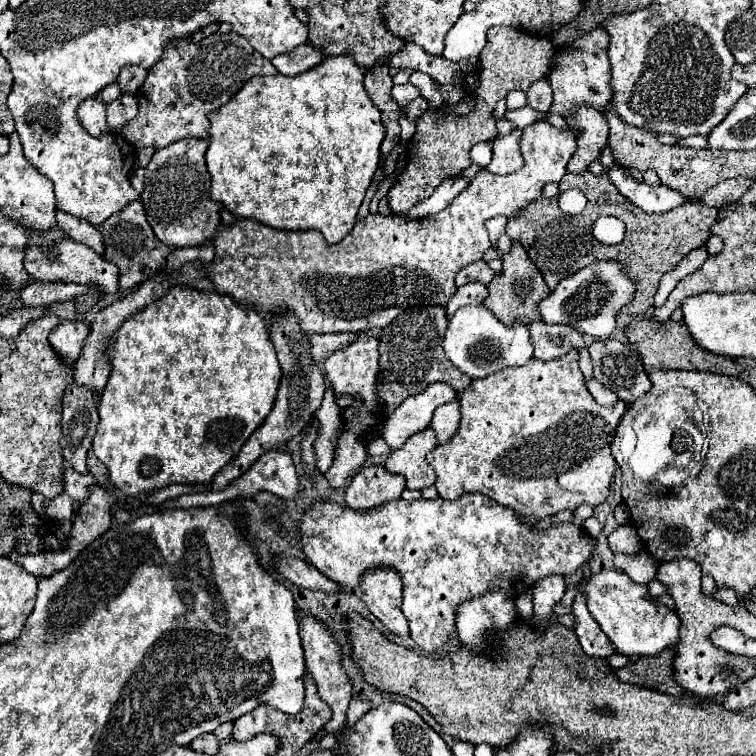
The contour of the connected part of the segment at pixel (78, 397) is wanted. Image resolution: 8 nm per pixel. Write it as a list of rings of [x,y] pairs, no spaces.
[[[72,383],[72,387],[64,391],[62,407],[62,457],[74,471],[86,475],[86,453],[98,425],[96,401],[86,387]]]

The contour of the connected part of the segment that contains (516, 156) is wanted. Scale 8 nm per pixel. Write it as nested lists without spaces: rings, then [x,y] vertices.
[[[514,129],[510,135],[496,137],[492,141],[492,161],[486,167],[490,173],[508,175],[508,173],[518,171],[524,165],[522,155],[520,155],[520,147],[518,147],[520,135],[522,135],[522,131]]]

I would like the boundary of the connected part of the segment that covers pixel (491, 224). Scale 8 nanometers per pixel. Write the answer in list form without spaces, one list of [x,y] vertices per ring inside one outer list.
[[[494,217],[486,221],[486,229],[490,233],[490,241],[494,249],[498,249],[498,239],[504,235],[504,227],[506,227],[506,217]]]

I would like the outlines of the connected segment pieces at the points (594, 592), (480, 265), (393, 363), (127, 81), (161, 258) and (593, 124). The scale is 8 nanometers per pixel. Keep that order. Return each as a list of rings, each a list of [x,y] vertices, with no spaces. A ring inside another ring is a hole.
[[[602,571],[590,579],[584,579],[584,593],[594,621],[608,635],[618,653],[626,657],[658,655],[666,647],[674,647],[678,643],[678,615],[666,605],[646,599],[646,585],[634,583],[624,571]]]
[[[476,261],[476,263],[470,263],[470,265],[466,265],[464,269],[458,271],[458,275],[456,275],[456,285],[460,287],[460,285],[466,285],[466,283],[470,283],[470,281],[480,281],[480,283],[488,285],[488,283],[494,279],[494,275],[496,275],[496,273],[488,267],[486,261]]]
[[[432,305],[410,311],[408,317],[396,317],[380,335],[380,381],[378,395],[386,413],[396,409],[408,395],[420,393],[424,387],[436,381],[452,385],[456,391],[462,391],[472,381],[468,375],[458,371],[442,351],[444,331],[448,327],[446,309]]]
[[[124,67],[124,71],[120,71],[116,83],[120,85],[122,93],[132,93],[138,91],[138,87],[142,87],[146,79],[146,69],[142,67]]]
[[[140,199],[132,201],[128,207],[124,207],[124,211],[118,211],[104,223],[96,225],[96,229],[100,231],[100,235],[104,239],[102,257],[108,259],[110,263],[116,263],[116,267],[120,267],[120,291],[126,291],[126,289],[138,285],[140,281],[150,279],[154,273],[160,271],[168,253],[172,253],[172,247],[160,243],[156,239],[156,235],[152,233],[152,227],[146,221],[146,211],[144,211]]]
[[[580,109],[574,117],[566,119],[574,127],[578,127],[578,137],[576,137],[576,155],[568,161],[568,173],[582,173],[588,169],[592,161],[598,159],[600,149],[606,145],[606,135],[608,135],[608,123],[606,117],[598,109]]]

